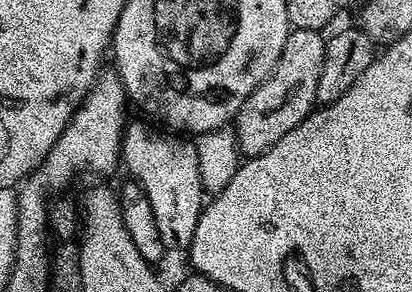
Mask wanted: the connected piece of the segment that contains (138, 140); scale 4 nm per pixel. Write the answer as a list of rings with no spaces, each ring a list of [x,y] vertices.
[[[145,120],[142,121],[135,125],[134,122],[127,124],[123,132],[121,164],[124,169],[126,165],[129,176],[148,195],[148,203],[152,203],[152,215],[156,215],[160,239],[164,239],[167,250],[189,250],[192,235],[196,235],[196,223],[204,208],[200,159],[196,155],[194,141],[166,131],[157,133],[145,125]]]

